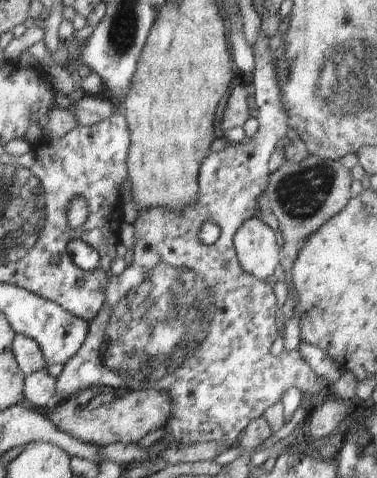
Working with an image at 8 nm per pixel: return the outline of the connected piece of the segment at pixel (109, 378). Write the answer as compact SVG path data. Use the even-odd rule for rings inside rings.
M259 32L257 35L257 41L255 41L255 47L253 47L252 55L254 56L254 69L253 69L253 82L250 87L252 93L252 104L255 105L259 112L257 121L259 122L259 130L252 138L242 141L240 143L229 142L229 145L221 152L211 152L211 154L201 163L198 176L198 201L195 206L189 208L182 208L177 212L171 212L170 210L163 210L162 208L156 208L155 210L146 210L145 212L139 212L136 221L132 224L135 235L135 246L133 251L133 263L130 267L127 267L123 273L119 276L114 276L109 279L108 285L106 286L105 292L105 304L104 307L97 313L97 316L88 324L88 333L85 342L81 345L81 348L77 351L77 354L69 359L68 363L64 364L61 375L57 377L55 383L55 398L56 401L61 404L74 396L77 396L81 391L95 388L95 387L106 387L111 388L124 388L131 390L139 390L152 388L153 390L164 390L169 393L170 400L172 401L172 415L165 423L163 429L165 432L171 433L175 438L174 441L179 442L183 446L191 446L192 444L199 444L202 442L214 442L221 446L235 447L238 440L242 437L244 430L247 425L256 418L262 417L264 412L269 409L272 405L275 405L286 391L292 387L299 389L303 395L309 397L322 398L325 392L323 389L329 386L327 380L324 377L319 377L311 365L303 359L298 349L291 351L283 350L279 355L272 355L270 353L271 345L275 342L278 337L278 327L276 324L276 296L272 290L273 286L267 283L265 280L257 280L252 276L249 276L245 271L241 270L239 266L235 251L234 251L234 236L237 231L243 226L245 221L255 218L255 211L258 209L257 199L266 191L268 185L268 178L270 172L268 164L273 154L273 151L282 143L286 142L288 125L288 114L283 109L282 94L280 82L277 76L278 60L273 60L274 53L269 49L268 36ZM203 222L212 222L221 228L221 237L219 240L211 246L202 244L197 235Z

